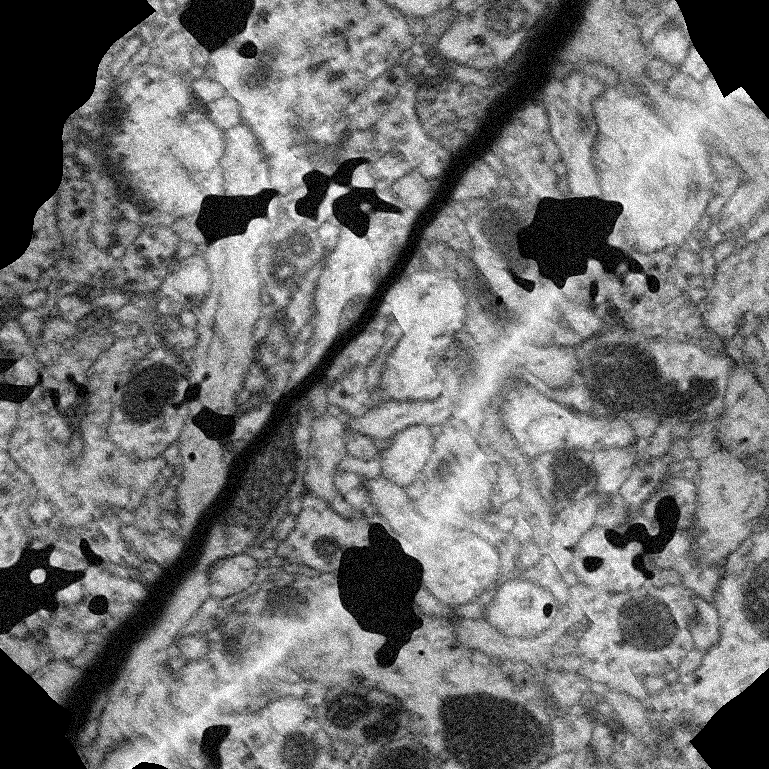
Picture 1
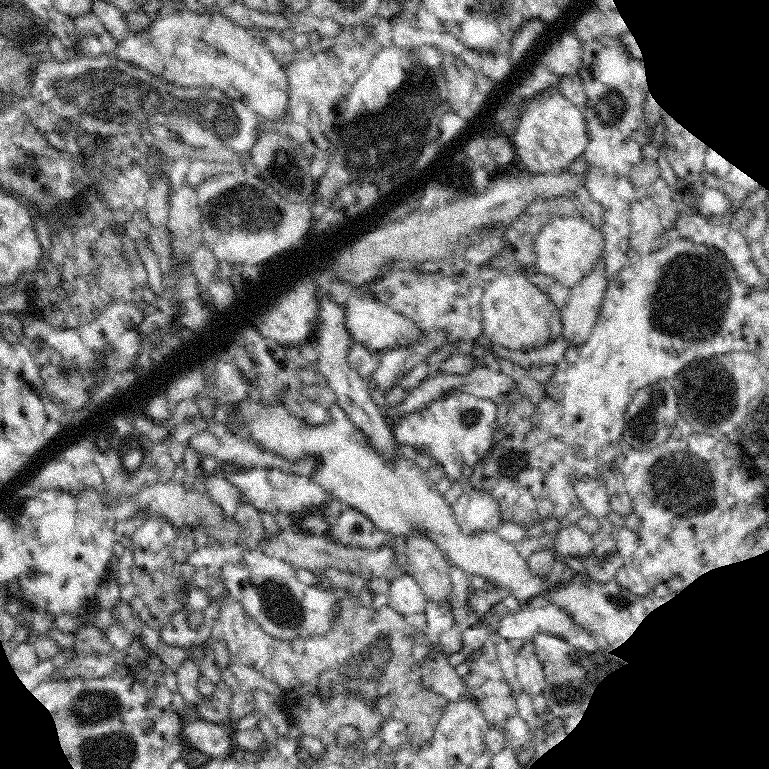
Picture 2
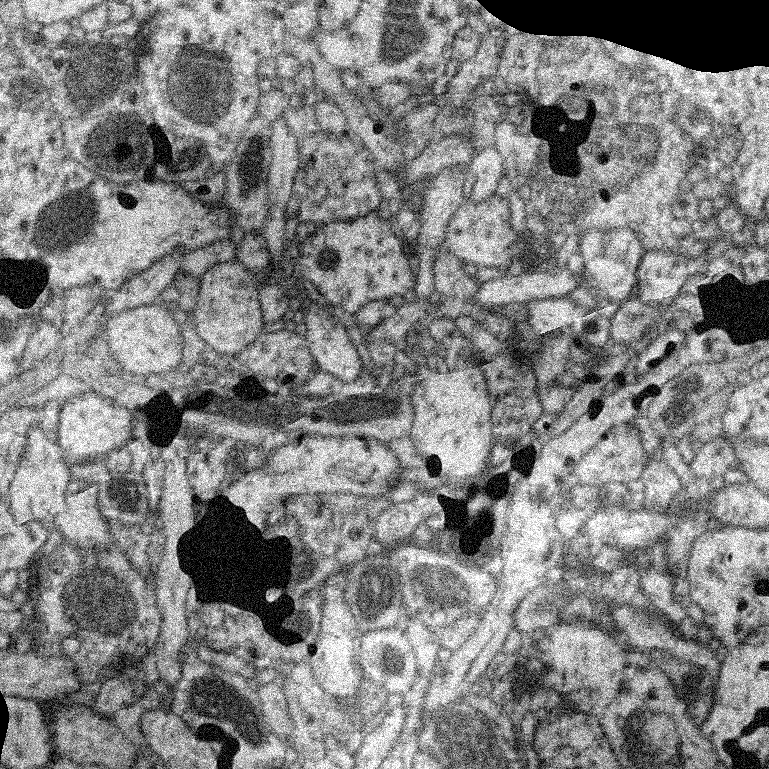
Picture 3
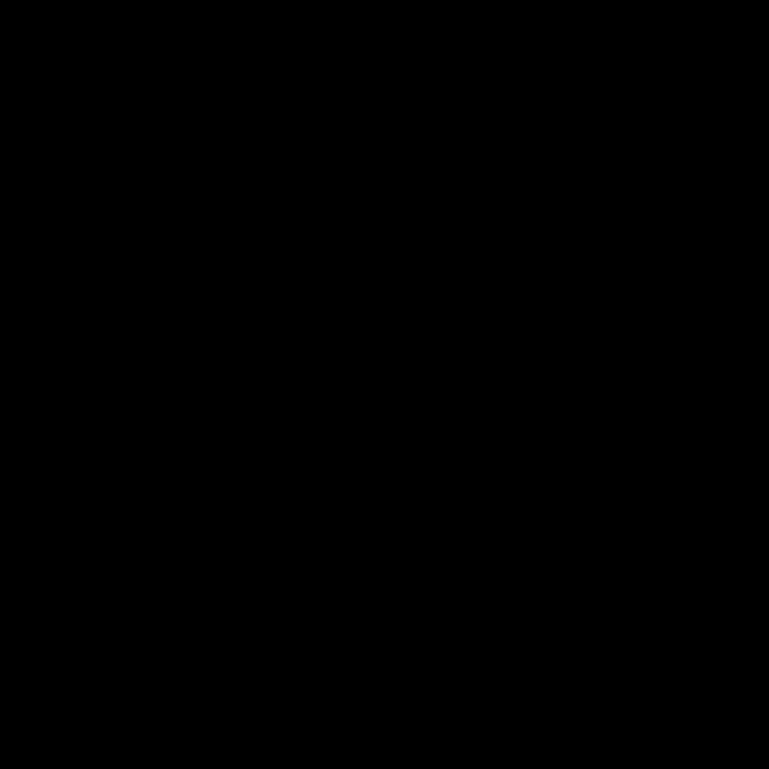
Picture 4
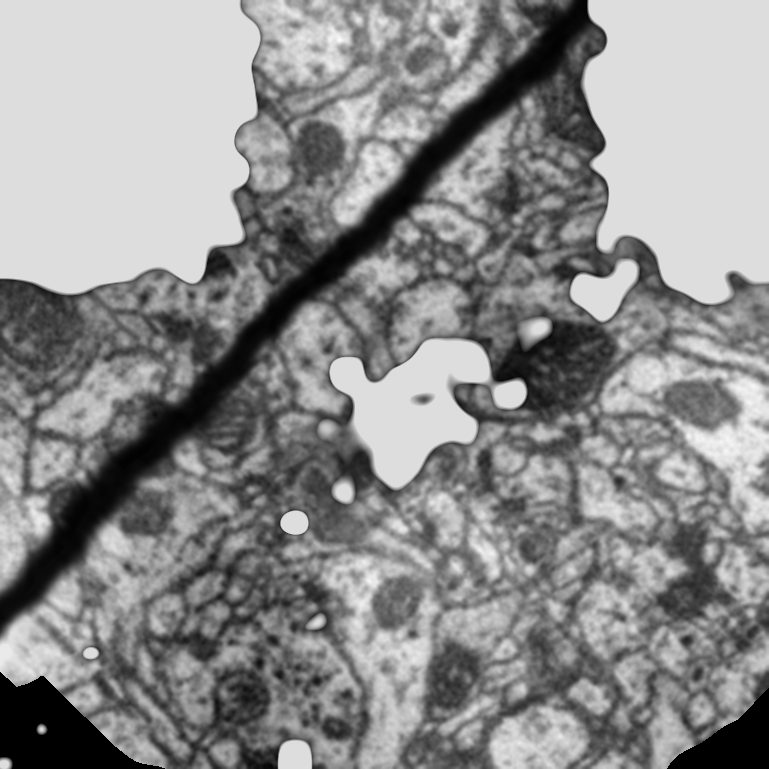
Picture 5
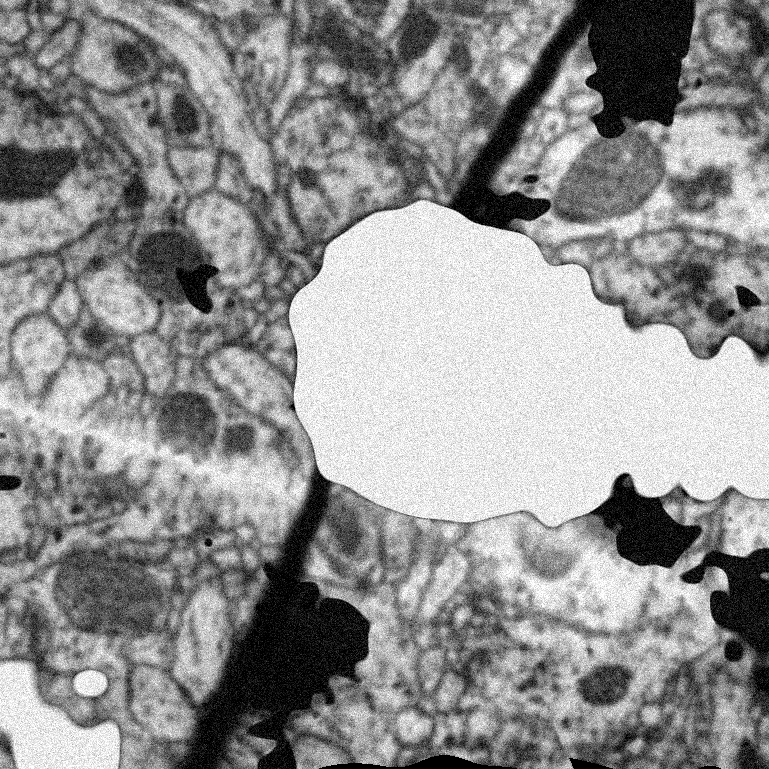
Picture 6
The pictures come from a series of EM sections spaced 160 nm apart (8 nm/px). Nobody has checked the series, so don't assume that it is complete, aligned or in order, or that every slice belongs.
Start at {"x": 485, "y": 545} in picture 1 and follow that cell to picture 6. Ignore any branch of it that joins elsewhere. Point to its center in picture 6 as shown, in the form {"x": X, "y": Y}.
{"x": 229, "y": 233}

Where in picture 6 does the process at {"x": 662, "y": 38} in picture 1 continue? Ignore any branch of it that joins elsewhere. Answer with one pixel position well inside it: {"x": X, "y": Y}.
{"x": 414, "y": 727}

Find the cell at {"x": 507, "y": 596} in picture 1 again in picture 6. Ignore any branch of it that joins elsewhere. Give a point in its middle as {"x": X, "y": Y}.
{"x": 112, "y": 295}

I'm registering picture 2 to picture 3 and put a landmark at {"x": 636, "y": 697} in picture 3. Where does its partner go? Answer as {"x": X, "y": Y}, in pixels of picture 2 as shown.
{"x": 6, "y": 238}

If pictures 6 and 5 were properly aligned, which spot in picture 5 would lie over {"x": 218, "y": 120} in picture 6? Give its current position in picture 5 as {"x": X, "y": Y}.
{"x": 455, "y": 86}

